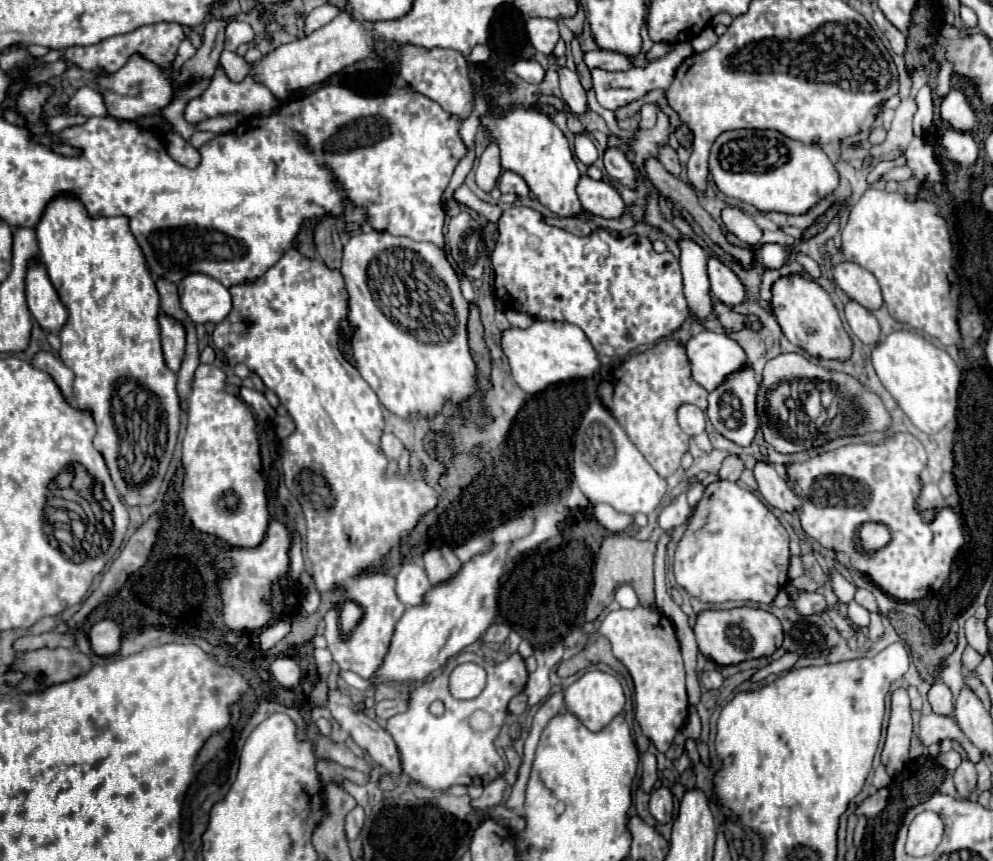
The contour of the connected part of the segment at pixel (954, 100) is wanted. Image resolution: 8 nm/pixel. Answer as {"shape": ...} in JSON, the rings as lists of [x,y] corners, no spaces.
{"shape":[[[952,90],[942,102],[942,118],[956,130],[972,130],[976,126],[976,114],[966,102],[966,96],[958,90]]]}

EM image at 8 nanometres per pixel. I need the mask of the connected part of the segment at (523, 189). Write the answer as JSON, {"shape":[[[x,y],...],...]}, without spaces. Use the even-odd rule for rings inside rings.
{"shape":[[[508,170],[500,176],[498,188],[500,188],[500,192],[502,192],[502,194],[512,192],[512,194],[518,194],[520,198],[528,196],[528,192],[530,192],[530,190],[528,190],[528,184],[524,182],[524,178],[522,178],[522,176],[518,176],[518,174],[514,174],[514,172],[508,172]]]}

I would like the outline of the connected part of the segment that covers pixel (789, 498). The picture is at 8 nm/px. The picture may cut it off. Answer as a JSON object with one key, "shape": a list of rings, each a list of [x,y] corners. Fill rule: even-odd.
{"shape":[[[758,462],[754,468],[754,476],[762,498],[772,508],[778,508],[782,512],[796,512],[802,508],[802,500],[794,494],[794,490],[786,484],[786,480],[776,474],[772,466],[768,466],[766,462]]]}

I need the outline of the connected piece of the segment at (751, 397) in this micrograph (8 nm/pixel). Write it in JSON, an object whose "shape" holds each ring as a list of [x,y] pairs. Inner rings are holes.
{"shape":[[[742,370],[742,374],[734,374],[730,382],[724,382],[718,386],[718,390],[710,392],[708,396],[708,418],[718,434],[732,440],[738,446],[750,446],[754,442],[756,430],[758,430],[758,414],[756,414],[756,396],[758,396],[758,384],[754,380],[754,370]]]}

